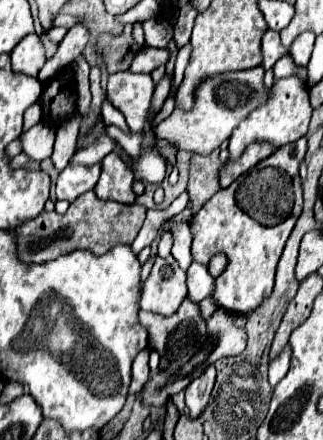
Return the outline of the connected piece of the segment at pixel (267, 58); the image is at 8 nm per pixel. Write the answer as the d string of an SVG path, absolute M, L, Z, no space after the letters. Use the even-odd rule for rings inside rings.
M268 29L266 33L264 33L264 37L262 37L262 53L264 53L264 69L272 69L274 67L274 63L280 59L280 57L284 57L284 55L288 55L290 51L280 43L280 35L276 33L276 31L272 31L272 29Z

